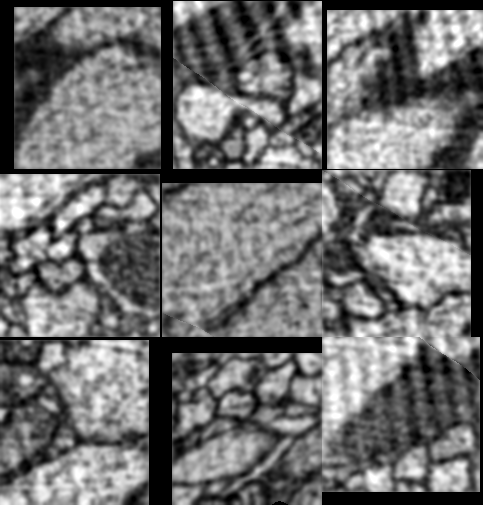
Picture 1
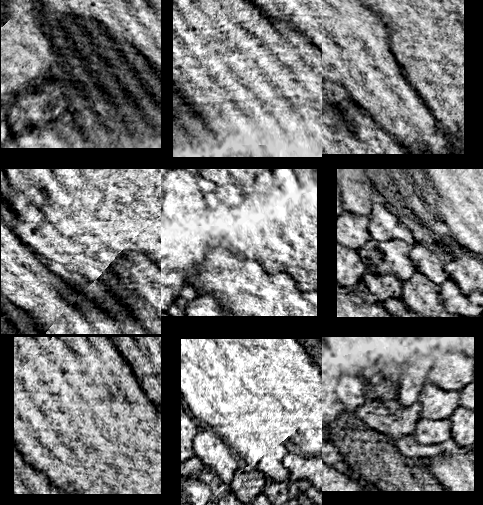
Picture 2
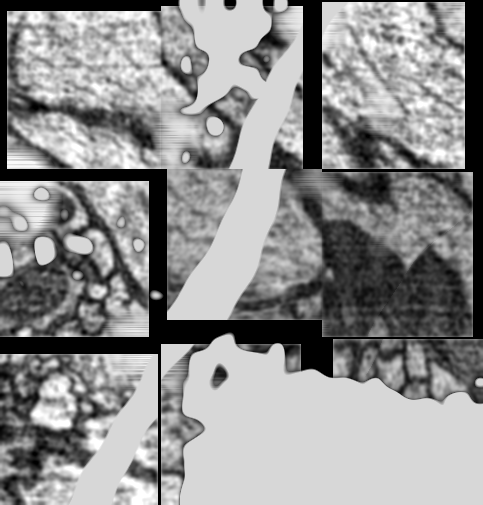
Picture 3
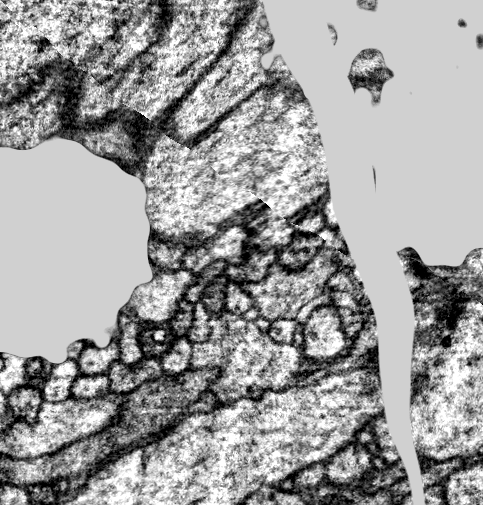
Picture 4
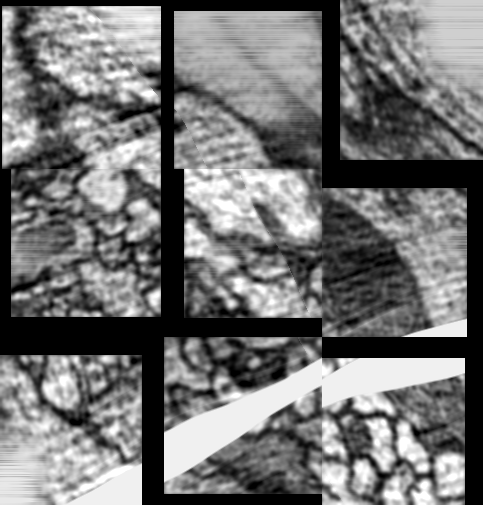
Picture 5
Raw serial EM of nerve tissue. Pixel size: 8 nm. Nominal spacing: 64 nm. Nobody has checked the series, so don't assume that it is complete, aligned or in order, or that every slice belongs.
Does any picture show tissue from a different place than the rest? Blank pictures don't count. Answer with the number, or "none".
none

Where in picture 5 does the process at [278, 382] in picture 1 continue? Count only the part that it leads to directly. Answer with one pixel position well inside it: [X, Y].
[334, 444]

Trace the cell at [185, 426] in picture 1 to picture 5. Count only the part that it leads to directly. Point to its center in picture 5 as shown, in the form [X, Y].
[394, 496]

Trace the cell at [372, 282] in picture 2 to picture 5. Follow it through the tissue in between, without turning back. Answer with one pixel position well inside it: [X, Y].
[365, 477]

